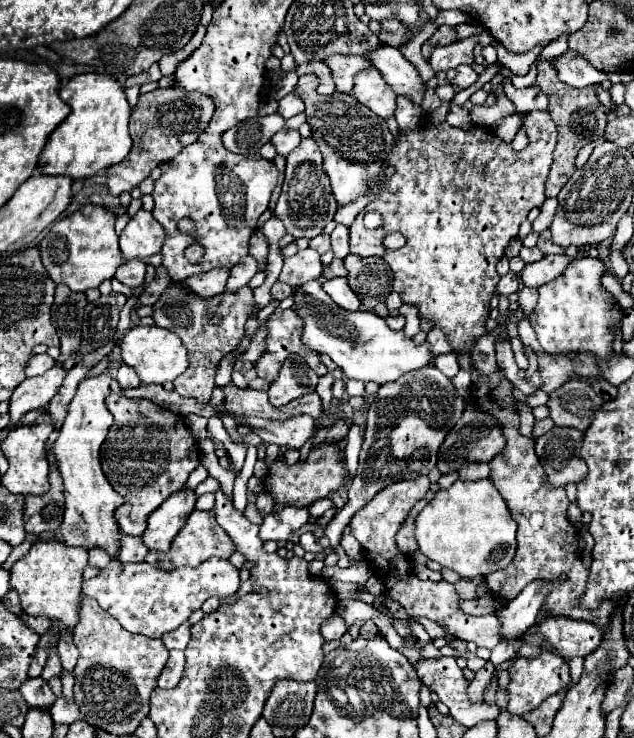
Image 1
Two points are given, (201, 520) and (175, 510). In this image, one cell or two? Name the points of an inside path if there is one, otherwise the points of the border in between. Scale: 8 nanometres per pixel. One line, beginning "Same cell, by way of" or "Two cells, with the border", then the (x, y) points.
Two cells, with the border (149, 551), (168, 552), (174, 537), (184, 527), (188, 517), (195, 509)

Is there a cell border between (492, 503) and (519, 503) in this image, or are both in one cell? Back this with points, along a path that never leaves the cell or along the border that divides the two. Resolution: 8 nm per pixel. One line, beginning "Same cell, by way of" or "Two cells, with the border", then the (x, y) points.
Two cells, with the border (483, 579), (494, 571), (505, 569), (514, 559), (517, 549), (517, 523), (510, 513), (508, 504), (489, 478)

